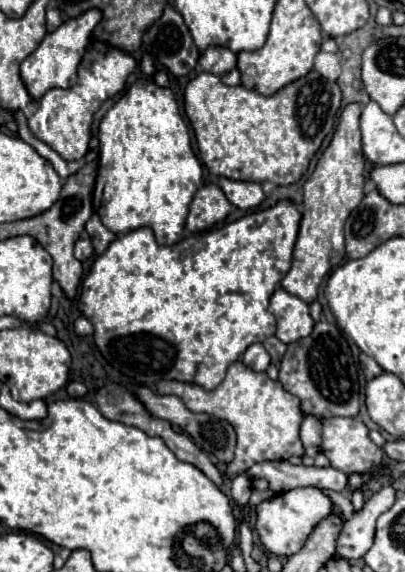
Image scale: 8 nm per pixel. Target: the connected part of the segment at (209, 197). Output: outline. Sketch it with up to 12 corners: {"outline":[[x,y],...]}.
{"outline":[[206,184],[190,204],[186,228],[208,230],[230,214],[224,192]]}

